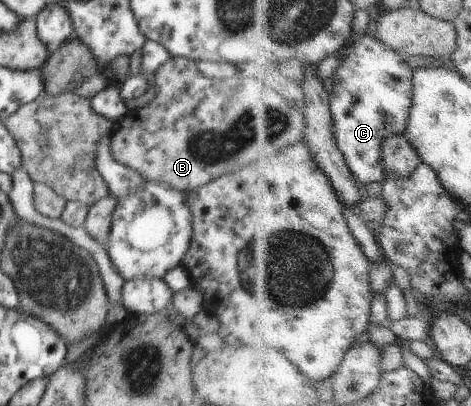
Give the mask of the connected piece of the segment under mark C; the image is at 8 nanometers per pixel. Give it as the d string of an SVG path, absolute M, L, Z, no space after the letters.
M365 34L355 41L334 73L331 103L338 146L353 175L367 185L387 180L383 161L385 143L394 136L405 134L410 126L415 73L402 55L402 52L387 46L378 36Z

